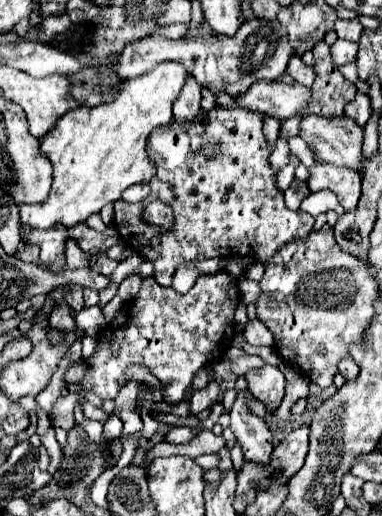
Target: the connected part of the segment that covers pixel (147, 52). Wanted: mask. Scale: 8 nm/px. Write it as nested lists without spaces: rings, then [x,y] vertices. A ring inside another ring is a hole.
[[[247,20],[239,32],[229,38],[229,36],[211,36],[211,38],[183,38],[183,40],[169,40],[163,36],[151,36],[145,40],[137,40],[133,44],[127,44],[125,50],[117,56],[117,64],[115,70],[121,78],[137,78],[139,74],[145,74],[145,70],[153,70],[155,66],[159,66],[159,62],[183,62],[183,66],[187,66],[189,74],[193,74],[205,88],[209,90],[223,90],[231,96],[241,94],[243,90],[247,90],[251,84],[259,82],[259,80],[267,80],[273,82],[279,76],[285,74],[287,66],[289,66],[289,58],[291,54],[295,54],[293,46],[287,42],[287,30],[283,30],[283,26],[277,20]]]

